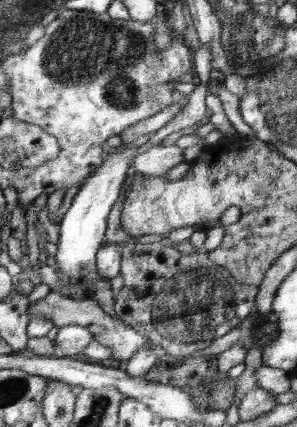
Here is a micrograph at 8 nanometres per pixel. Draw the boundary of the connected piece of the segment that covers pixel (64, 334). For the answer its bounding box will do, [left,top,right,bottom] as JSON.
[54,324,93,359]

